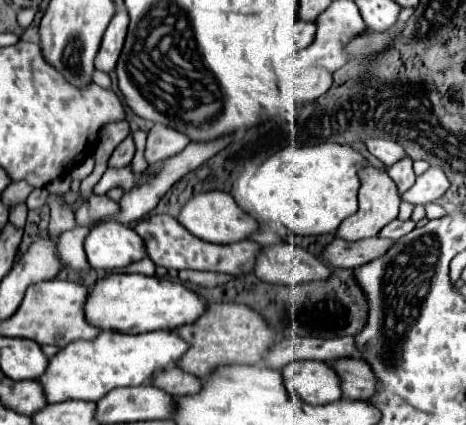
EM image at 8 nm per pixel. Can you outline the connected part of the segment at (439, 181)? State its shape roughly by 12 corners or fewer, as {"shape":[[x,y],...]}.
{"shape":[[431,166],[401,198],[429,204],[441,198],[449,180]]}

